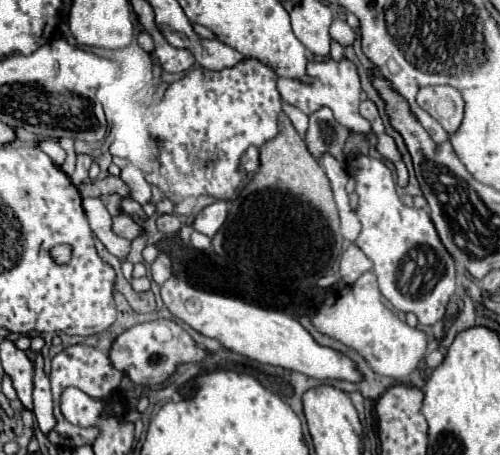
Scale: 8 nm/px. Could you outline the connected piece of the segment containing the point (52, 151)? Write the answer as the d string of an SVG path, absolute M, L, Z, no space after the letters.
M46 139L46 141L40 141L38 147L56 163L56 165L62 165L62 161L66 159L66 151L52 139Z

